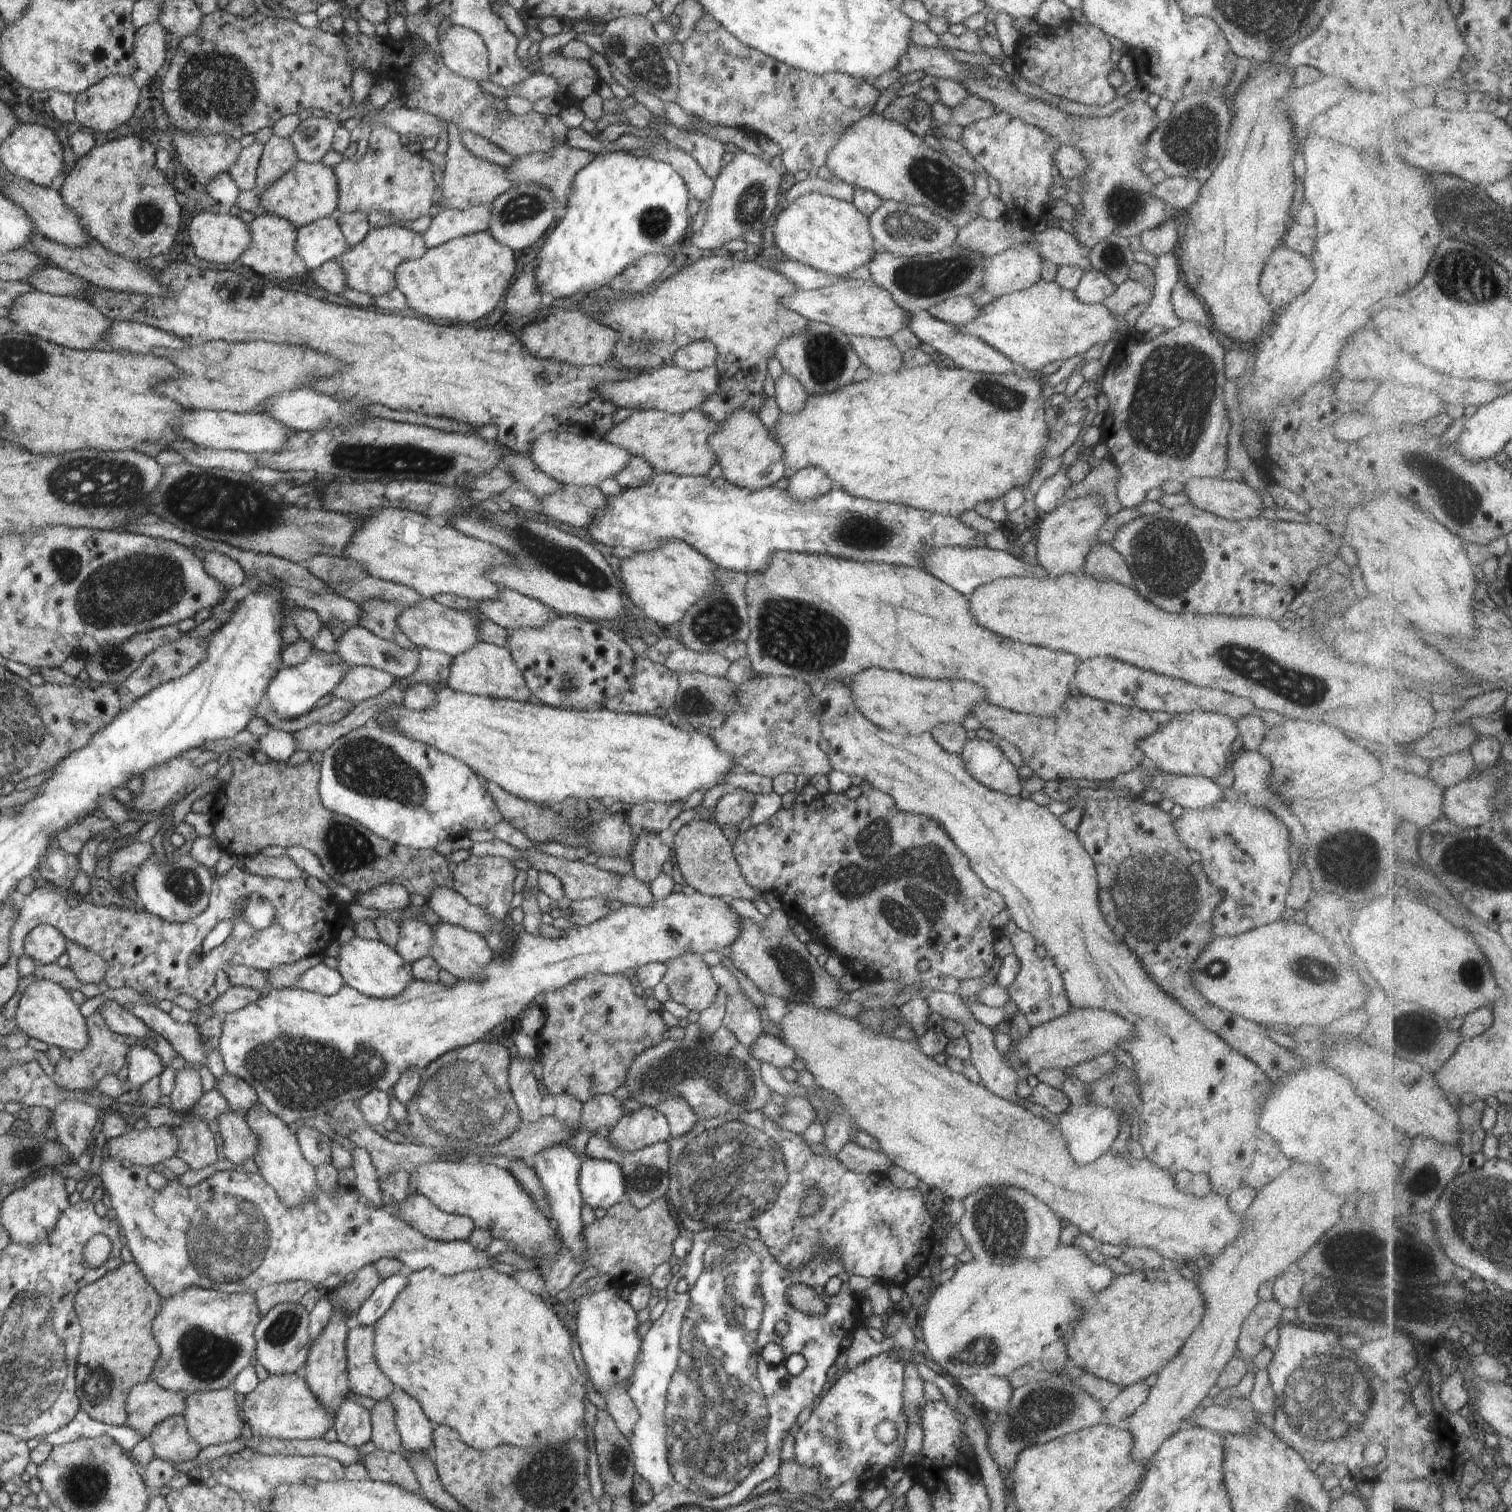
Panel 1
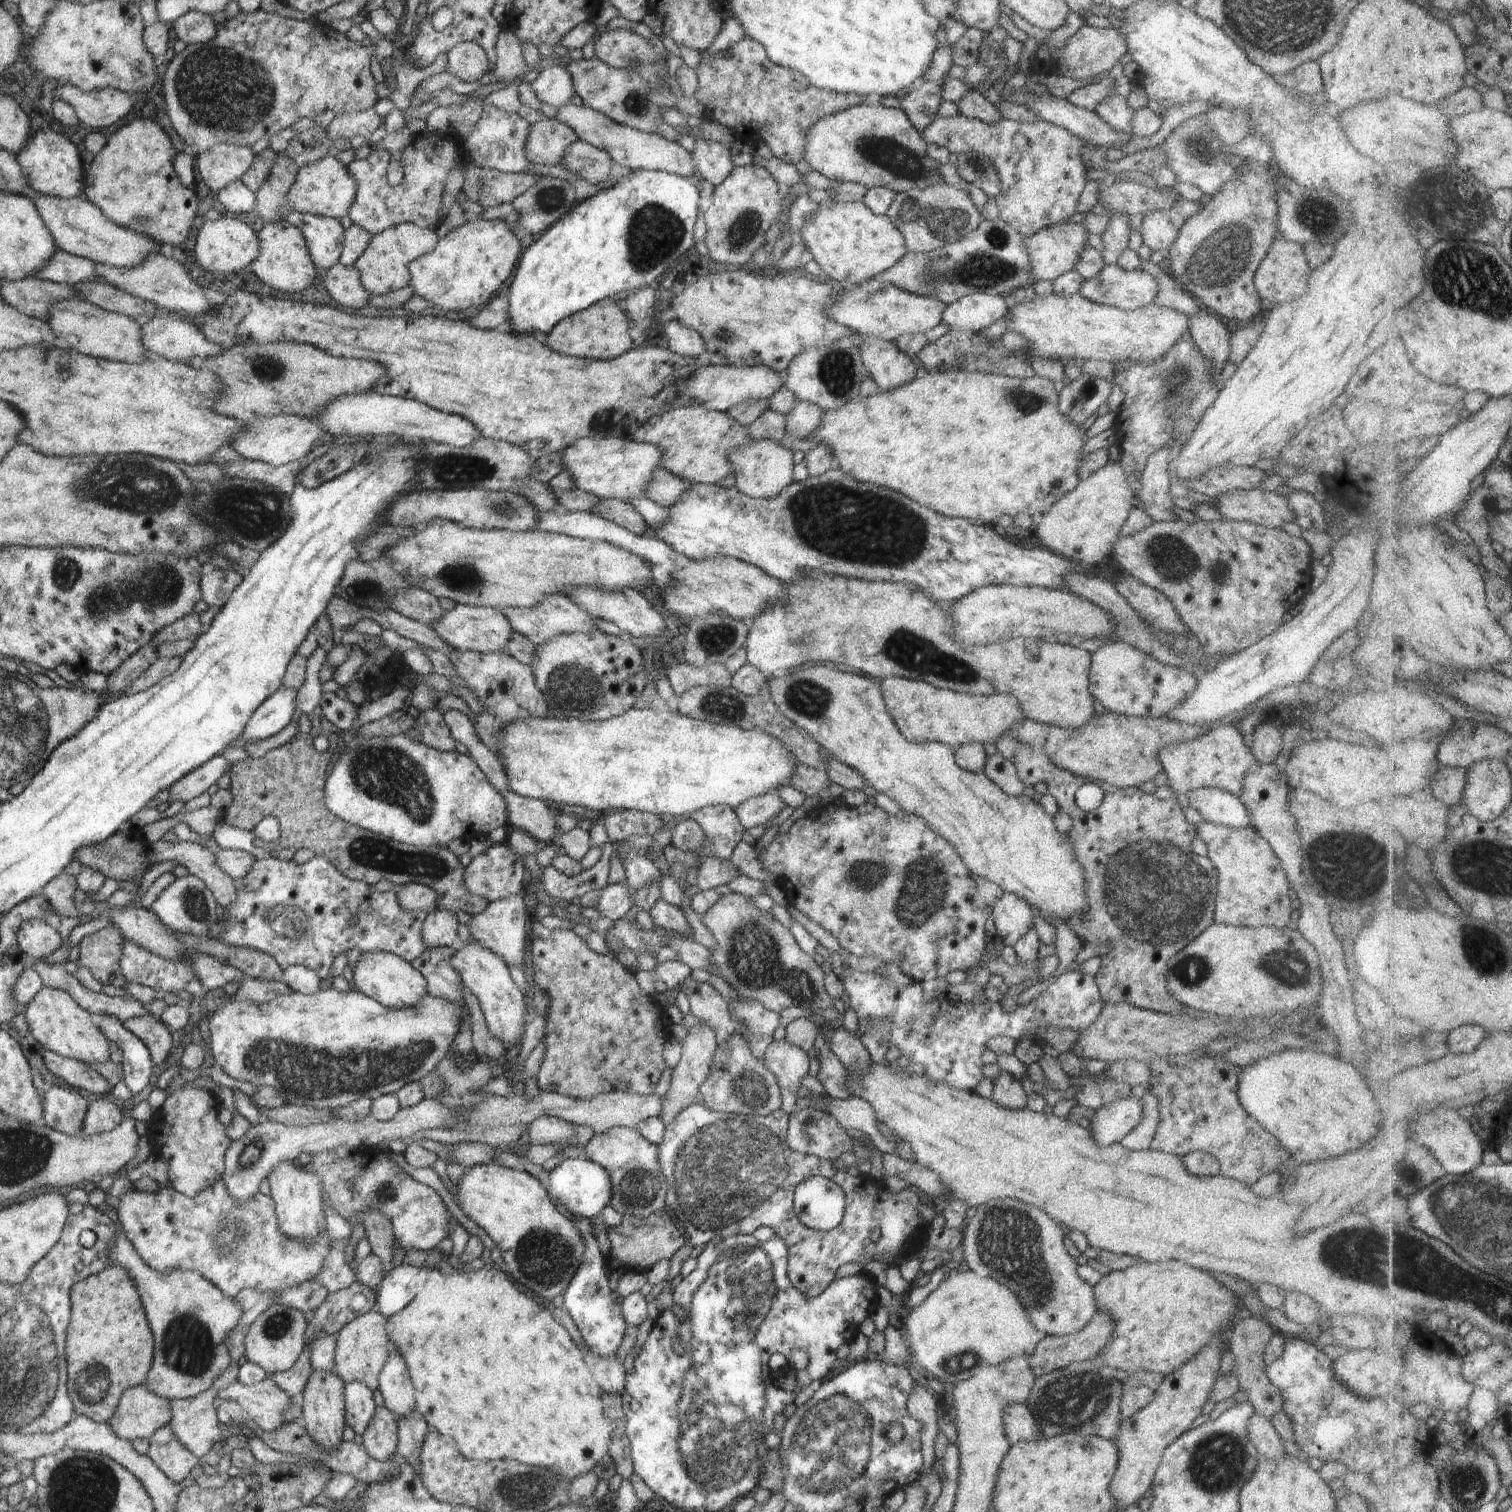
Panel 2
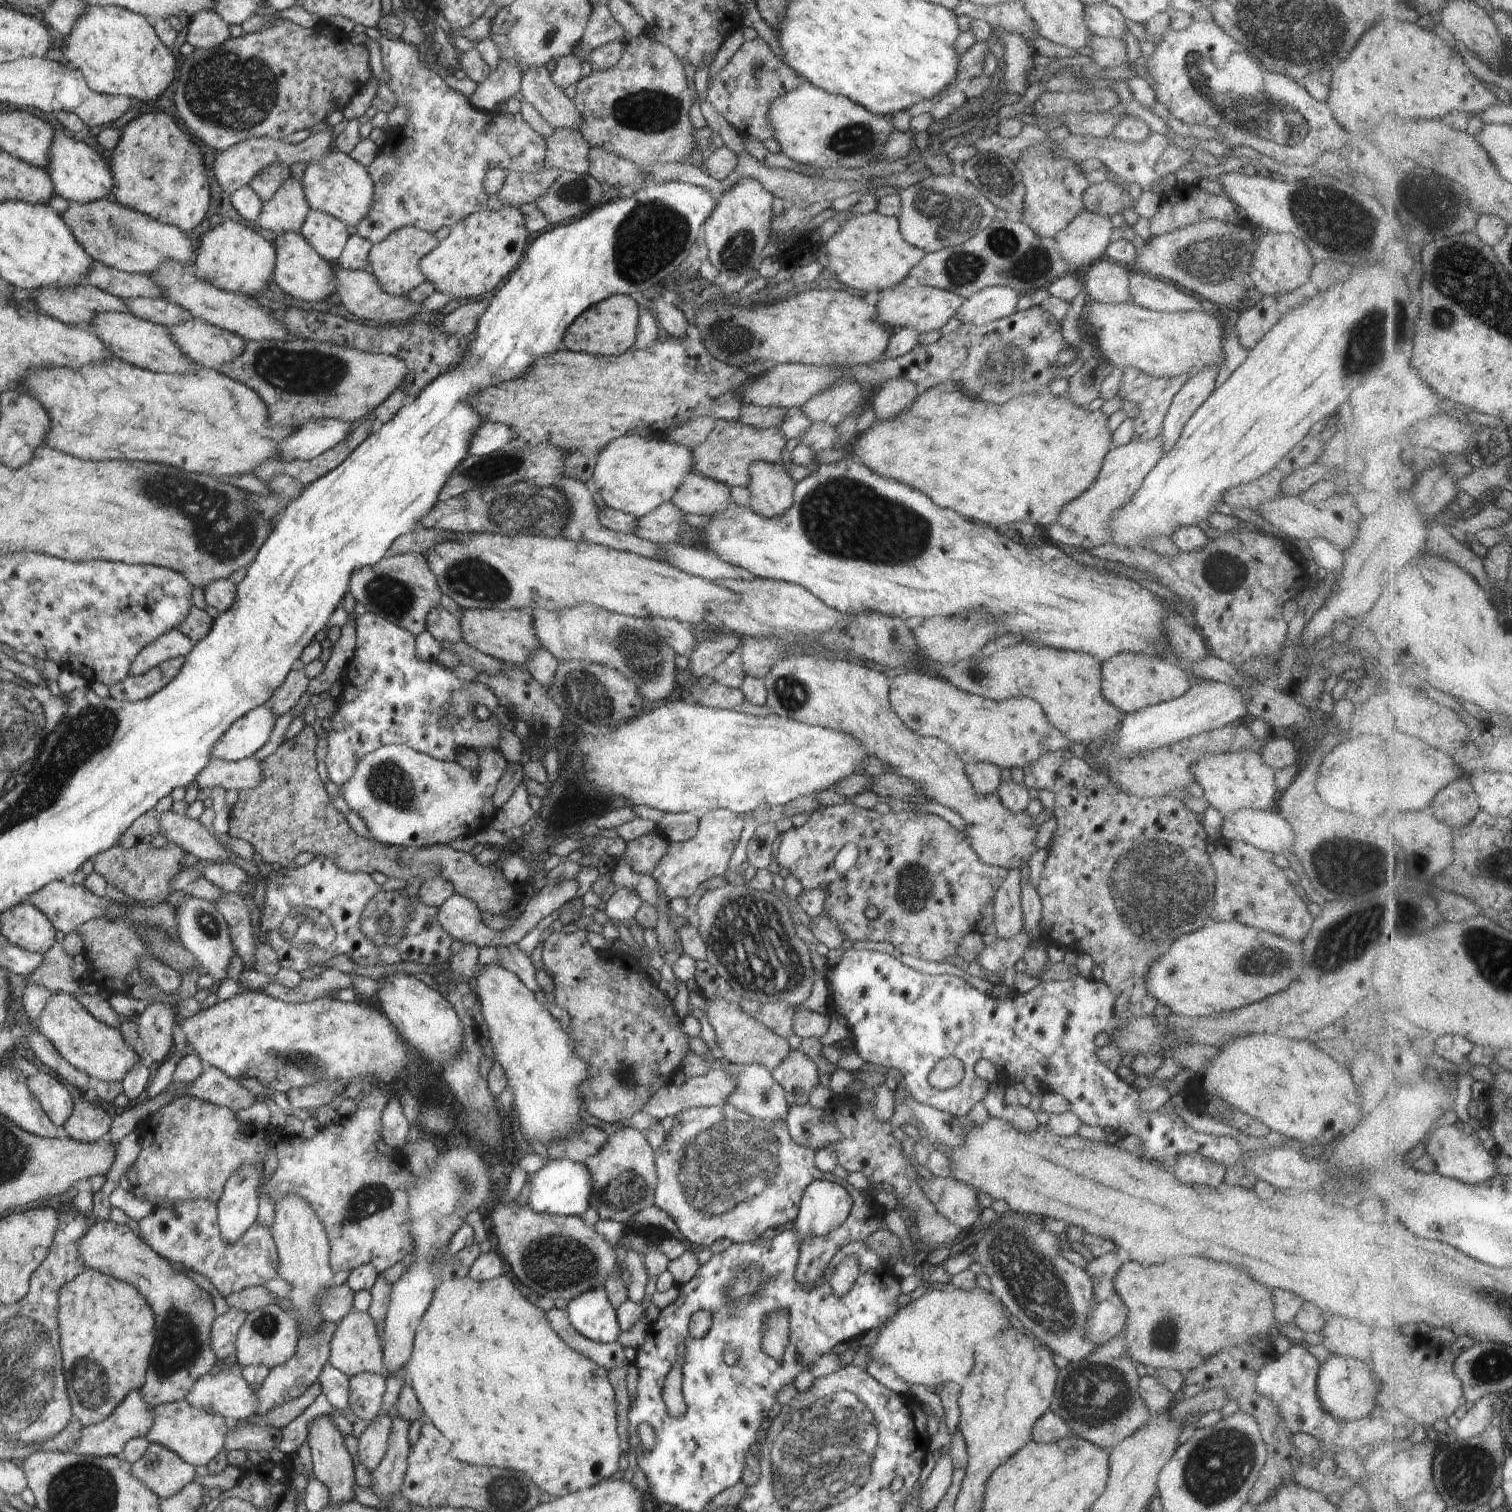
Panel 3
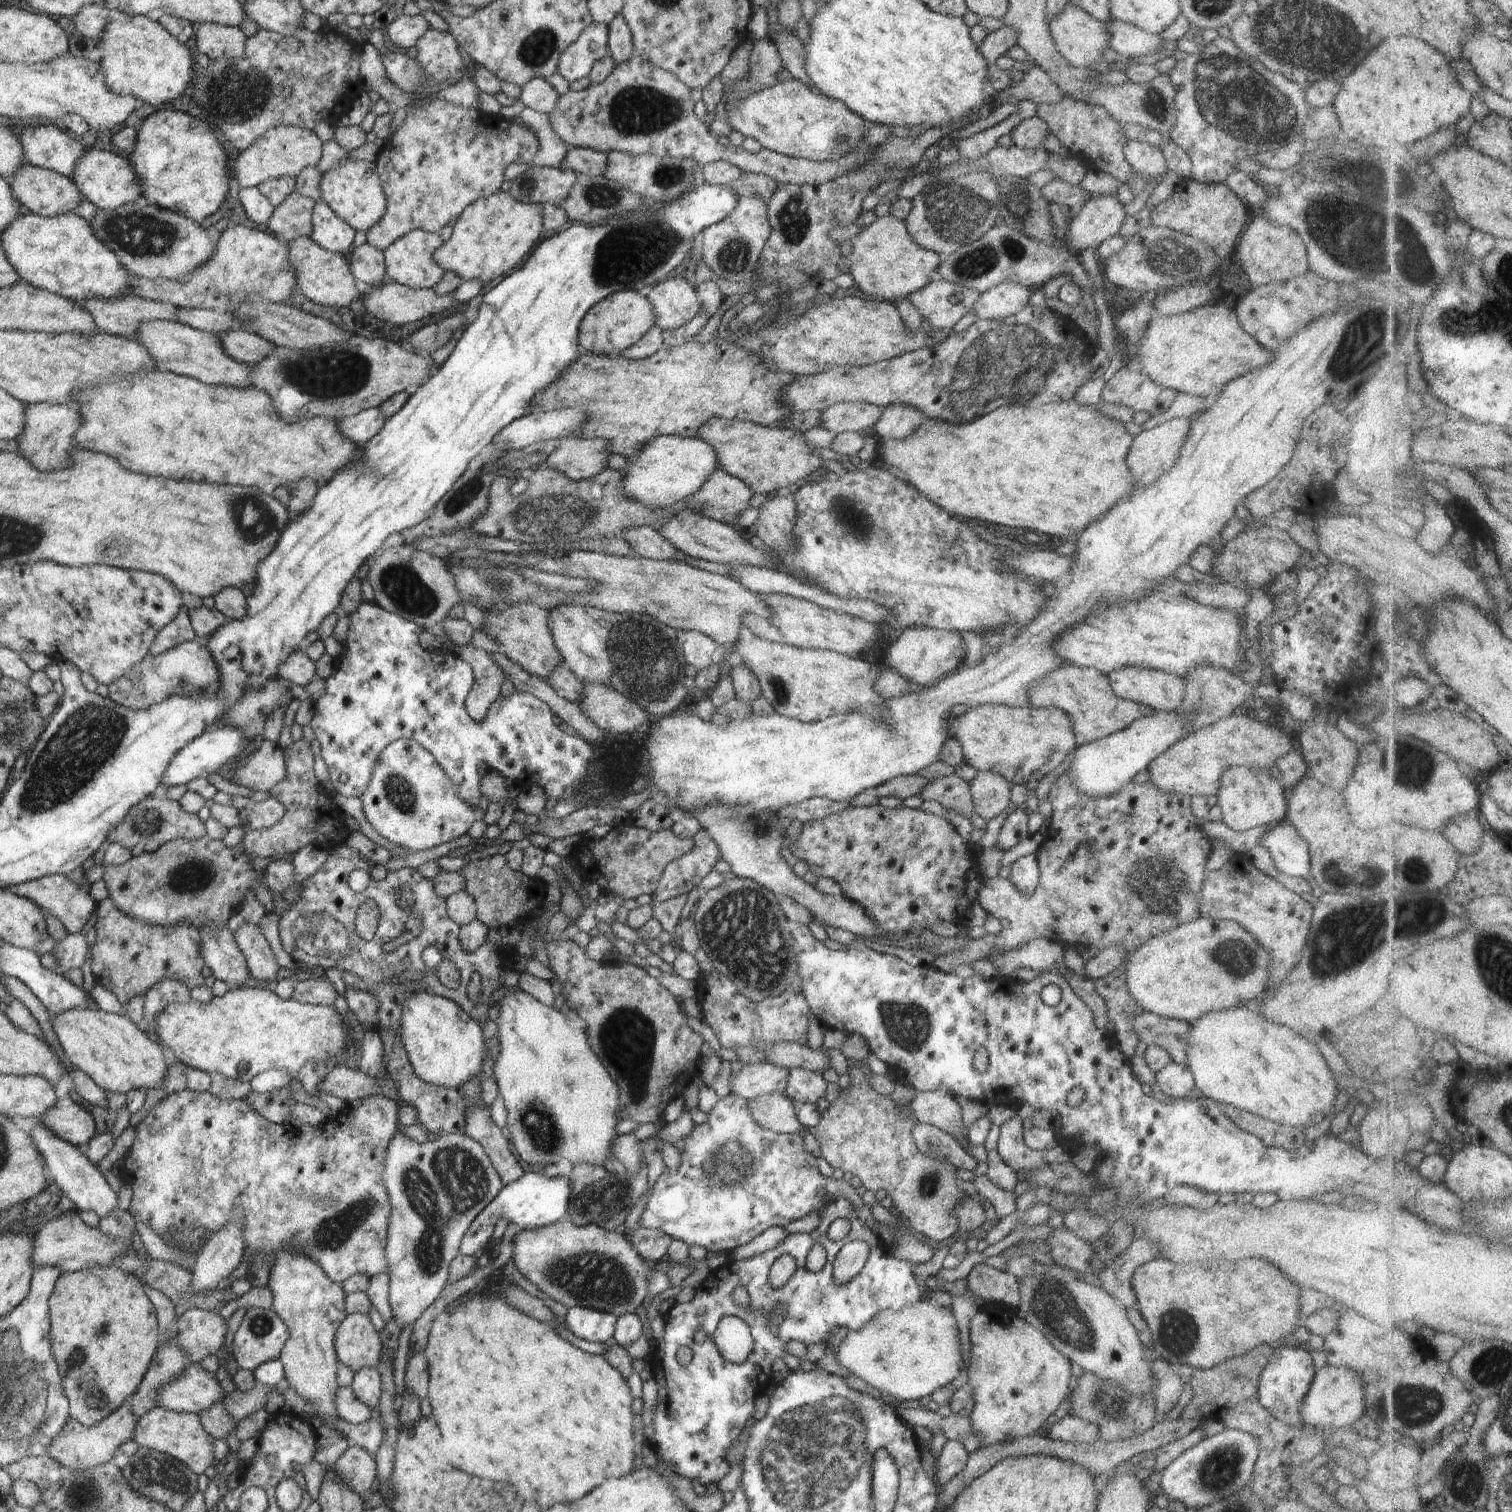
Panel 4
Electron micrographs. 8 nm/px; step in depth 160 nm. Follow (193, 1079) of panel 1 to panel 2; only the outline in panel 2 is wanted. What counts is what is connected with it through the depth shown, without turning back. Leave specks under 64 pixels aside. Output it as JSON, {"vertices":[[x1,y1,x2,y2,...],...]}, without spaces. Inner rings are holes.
{"vertices":[[184,1085,168,1095,163,1105,141,1126,152,1140,152,1154,170,1164,171,1186,187,1197,198,1196,222,1178,225,1152,231,1140,226,1136,226,1126,218,1120,220,1107,218,1099,210,1091]]}

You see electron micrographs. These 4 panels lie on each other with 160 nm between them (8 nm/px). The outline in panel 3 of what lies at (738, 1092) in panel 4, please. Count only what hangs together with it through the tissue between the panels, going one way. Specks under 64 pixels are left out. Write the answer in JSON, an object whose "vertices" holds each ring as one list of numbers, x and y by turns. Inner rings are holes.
{"vertices":[[716,1069,708,1074,686,1078,685,1082,680,1086,664,1085,652,1096,648,1097,648,1100,644,1103,641,1111,644,1112,646,1116,661,1121,663,1118,666,1118,666,1116,668,1116,668,1118,670,1118,670,1116,674,1117,679,1112,692,1107,724,1105,725,1098,728,1095,731,1095,734,1089,735,1081,733,1080,733,1077,728,1074,727,1069]]}

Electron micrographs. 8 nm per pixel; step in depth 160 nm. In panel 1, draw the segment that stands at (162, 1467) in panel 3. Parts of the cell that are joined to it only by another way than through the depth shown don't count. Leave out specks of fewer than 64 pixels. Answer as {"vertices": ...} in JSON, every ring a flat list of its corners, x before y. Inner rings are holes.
{"vertices":[[183,1415,168,1417,153,1428,148,1440,155,1452,156,1459,170,1462,194,1460,201,1446,190,1436]]}

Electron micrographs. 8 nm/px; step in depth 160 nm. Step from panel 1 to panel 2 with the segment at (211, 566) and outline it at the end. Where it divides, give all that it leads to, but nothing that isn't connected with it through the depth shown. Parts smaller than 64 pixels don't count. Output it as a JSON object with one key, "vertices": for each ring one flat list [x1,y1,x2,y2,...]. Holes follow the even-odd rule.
{"vertices":[[206,568,201,576,201,599,209,607,222,608,243,577,243,572,234,569]]}

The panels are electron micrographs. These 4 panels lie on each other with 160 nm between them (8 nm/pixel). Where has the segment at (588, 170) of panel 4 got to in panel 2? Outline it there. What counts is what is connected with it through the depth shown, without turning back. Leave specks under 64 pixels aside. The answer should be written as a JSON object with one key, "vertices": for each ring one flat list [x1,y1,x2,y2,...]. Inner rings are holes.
{"vertices":[[544,118,529,126,525,155,534,164,559,164,566,148,578,140,578,135,567,124]]}

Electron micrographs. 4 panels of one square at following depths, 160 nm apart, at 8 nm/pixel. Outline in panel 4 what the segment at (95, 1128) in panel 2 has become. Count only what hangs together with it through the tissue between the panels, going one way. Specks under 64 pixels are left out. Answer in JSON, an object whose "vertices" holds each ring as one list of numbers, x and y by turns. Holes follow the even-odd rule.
{"vertices":[[68,1075,55,1084,57,1104,43,1114,42,1122,62,1140,78,1147,88,1144,96,1132,92,1115,70,1098,71,1088,72,1080]]}

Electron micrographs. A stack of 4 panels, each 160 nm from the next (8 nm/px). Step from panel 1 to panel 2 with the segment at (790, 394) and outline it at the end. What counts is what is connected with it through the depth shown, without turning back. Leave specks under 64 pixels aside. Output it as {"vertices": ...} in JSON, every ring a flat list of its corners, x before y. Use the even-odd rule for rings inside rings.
{"vertices":[[796,400,792,409,785,414,785,428,798,440,804,440,820,426,823,412,815,404]]}

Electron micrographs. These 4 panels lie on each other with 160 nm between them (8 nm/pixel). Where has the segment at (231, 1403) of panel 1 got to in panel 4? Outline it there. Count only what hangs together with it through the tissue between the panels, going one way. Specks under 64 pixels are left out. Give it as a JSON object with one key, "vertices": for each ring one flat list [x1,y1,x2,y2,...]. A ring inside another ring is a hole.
{"vertices":[[162,1406,154,1407,137,1420,133,1440,139,1446,177,1458,196,1475,206,1472,215,1459,214,1439,203,1427,200,1417,194,1413,178,1412]]}

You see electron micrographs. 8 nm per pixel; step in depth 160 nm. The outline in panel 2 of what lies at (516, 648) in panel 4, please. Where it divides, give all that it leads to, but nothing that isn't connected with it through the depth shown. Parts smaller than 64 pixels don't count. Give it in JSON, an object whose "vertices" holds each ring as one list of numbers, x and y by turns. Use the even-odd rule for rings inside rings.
{"vertices":[[456,605,429,626,449,647,459,651,489,653,504,651,513,628,500,610,490,607]]}

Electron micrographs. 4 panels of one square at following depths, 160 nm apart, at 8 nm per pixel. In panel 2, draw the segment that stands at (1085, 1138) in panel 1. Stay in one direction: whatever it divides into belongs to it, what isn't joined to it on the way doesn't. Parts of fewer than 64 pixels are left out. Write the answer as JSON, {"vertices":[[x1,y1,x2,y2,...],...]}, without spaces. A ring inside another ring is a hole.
{"vertices":[[1137,1097,1119,1098,1095,1110,1086,1128,1099,1147,1119,1143,1141,1119]]}

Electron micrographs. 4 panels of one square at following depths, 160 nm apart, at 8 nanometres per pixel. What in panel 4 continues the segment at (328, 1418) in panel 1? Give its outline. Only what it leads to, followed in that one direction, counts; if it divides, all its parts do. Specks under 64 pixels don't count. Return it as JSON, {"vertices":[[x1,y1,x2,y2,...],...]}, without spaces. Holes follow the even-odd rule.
{"vertices":[[190,1363,184,1372,159,1391,159,1406,199,1415,213,1404,224,1406,224,1398,215,1375,200,1363]]}

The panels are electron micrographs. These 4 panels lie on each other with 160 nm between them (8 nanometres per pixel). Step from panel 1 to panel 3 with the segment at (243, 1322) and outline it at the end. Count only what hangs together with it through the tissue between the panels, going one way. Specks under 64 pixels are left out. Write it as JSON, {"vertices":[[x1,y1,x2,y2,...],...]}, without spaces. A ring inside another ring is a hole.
{"vertices":[[112,1220,99,1221,88,1229,78,1244,79,1253,88,1269,96,1269,136,1287,152,1309,155,1318,155,1345,150,1353,144,1386,139,1390,140,1396,153,1407,183,1401,196,1381,206,1373,210,1373,211,1368,219,1360,211,1347,211,1328,217,1316,208,1292,189,1278,184,1271,173,1268,165,1258,157,1255,126,1225,120,1225]]}

